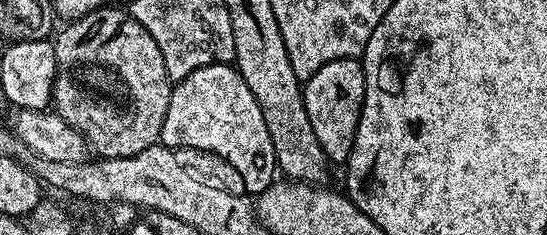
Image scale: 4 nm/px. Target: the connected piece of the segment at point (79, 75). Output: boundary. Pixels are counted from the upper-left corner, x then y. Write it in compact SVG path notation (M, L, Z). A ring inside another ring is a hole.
M77 28L72 31L66 40L53 40L58 74L54 84L52 107L61 115L62 122L69 127L75 127L82 134L88 144L89 150L95 156L103 159L128 158L126 145L130 141L146 141L144 131L136 131L136 89L128 85L124 75L110 63L98 57L100 51L86 51L82 43L90 41L88 49L92 49L92 39L84 39L82 30ZM95 151L95 153L94 153Z

